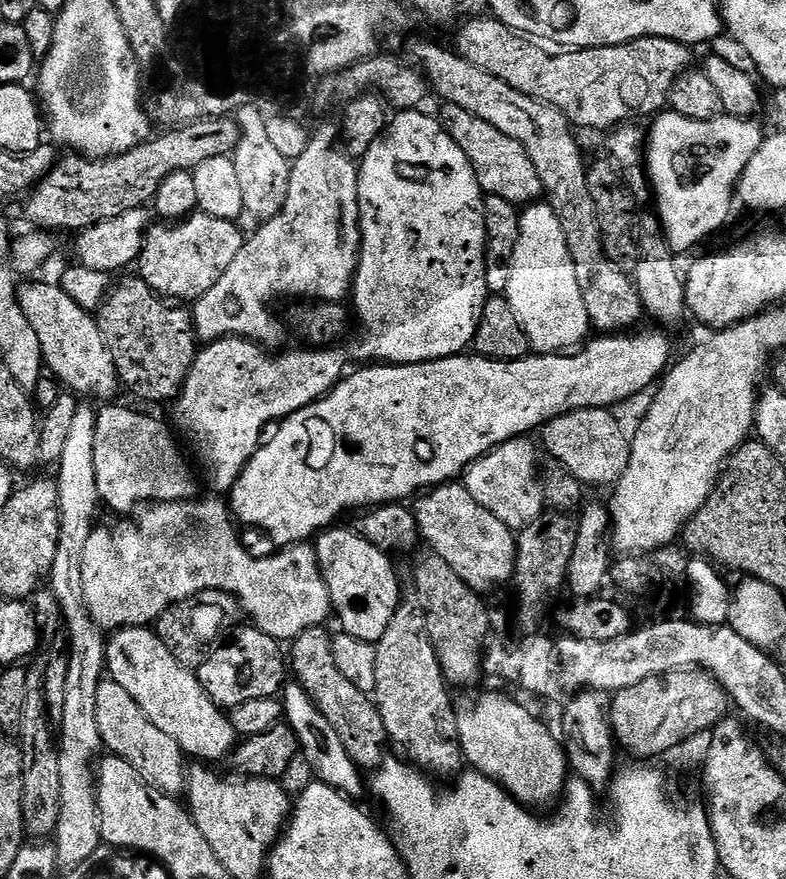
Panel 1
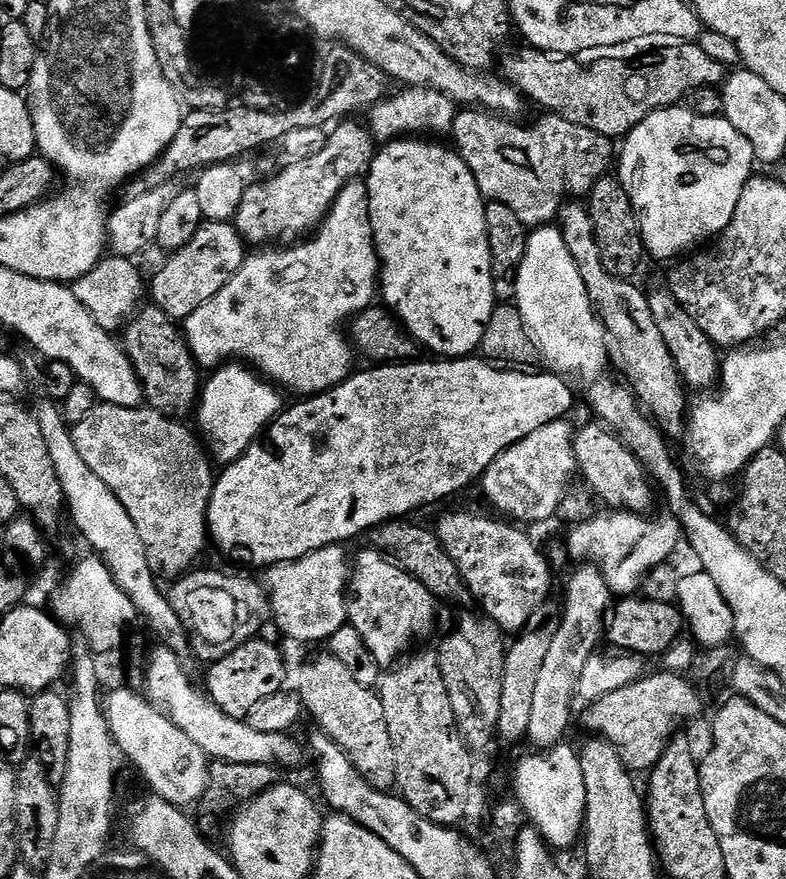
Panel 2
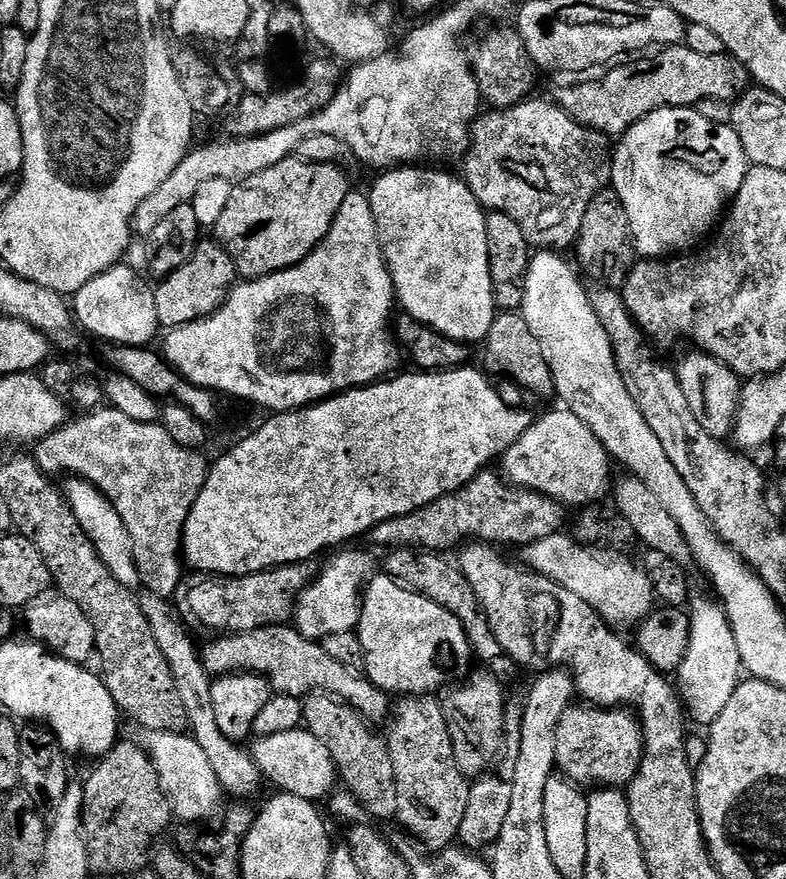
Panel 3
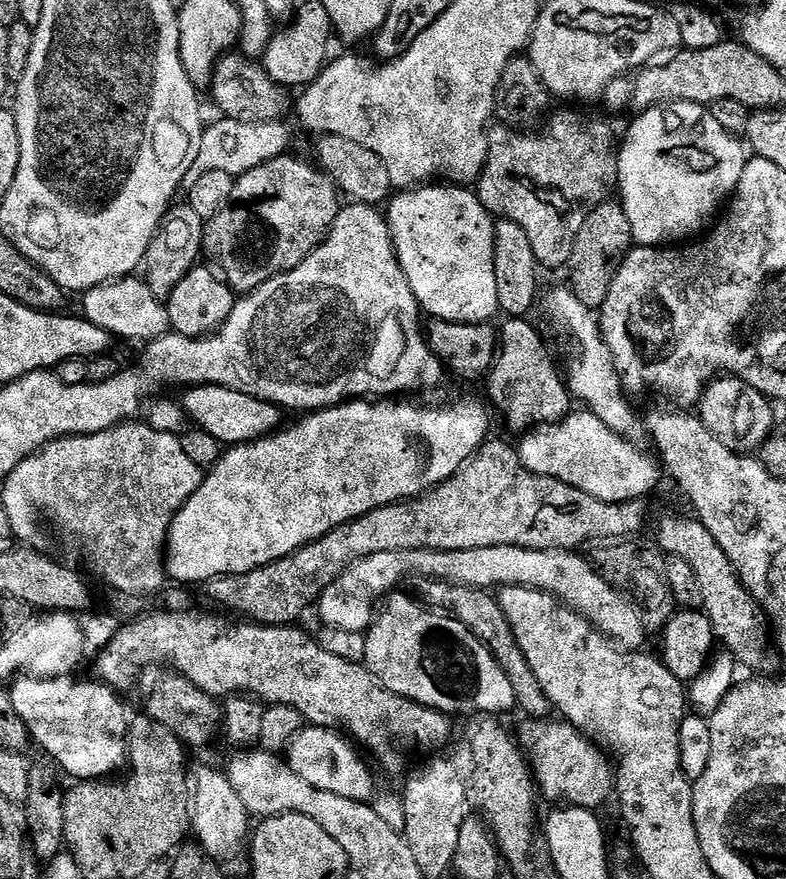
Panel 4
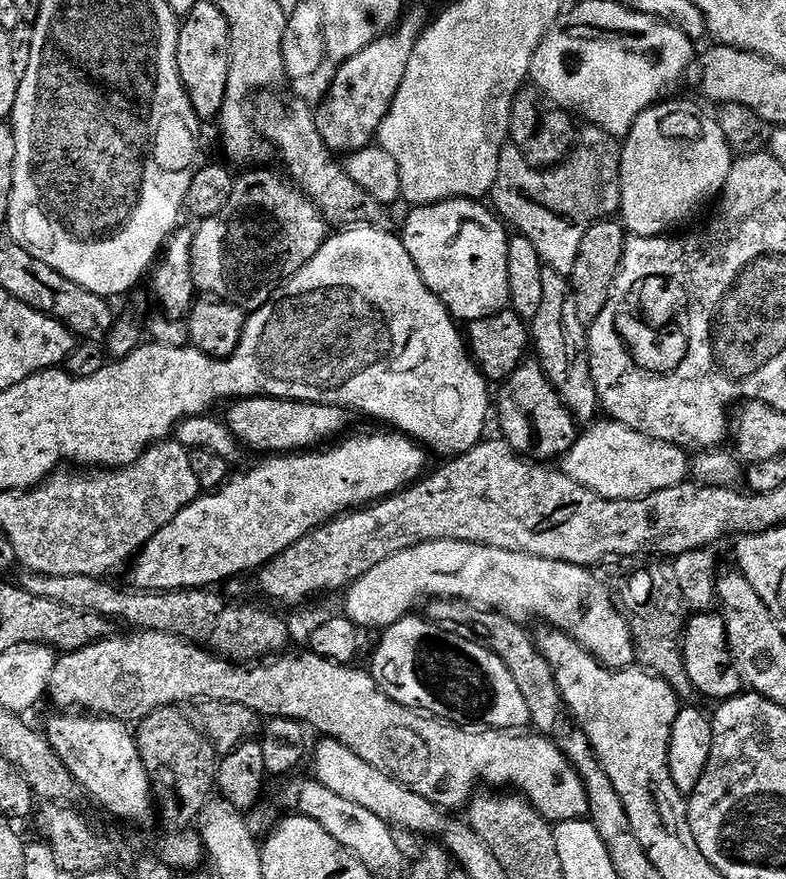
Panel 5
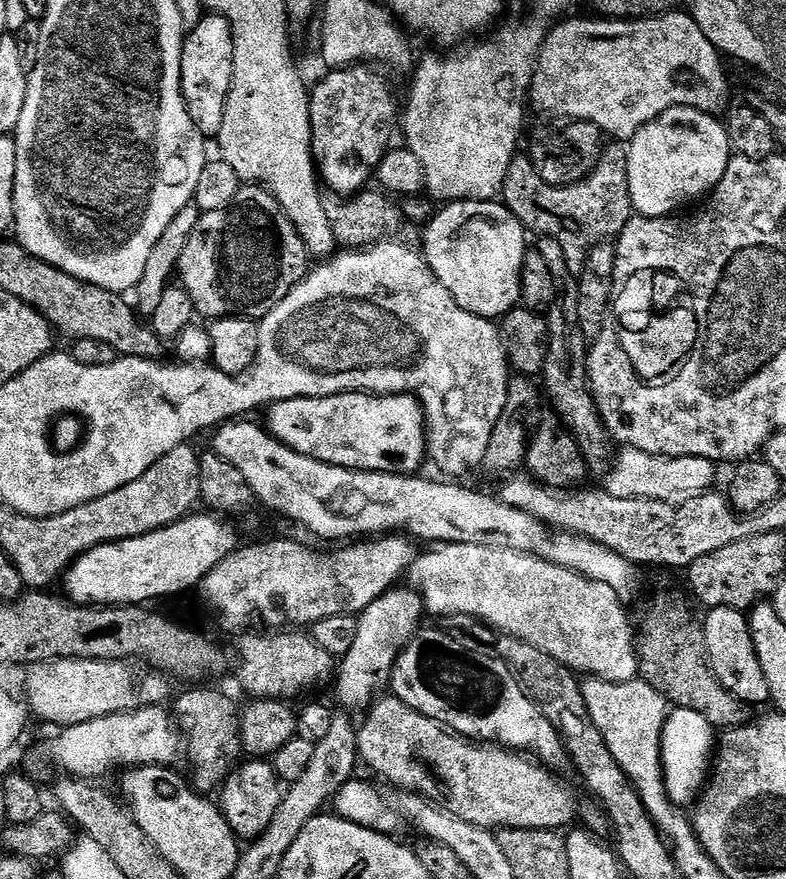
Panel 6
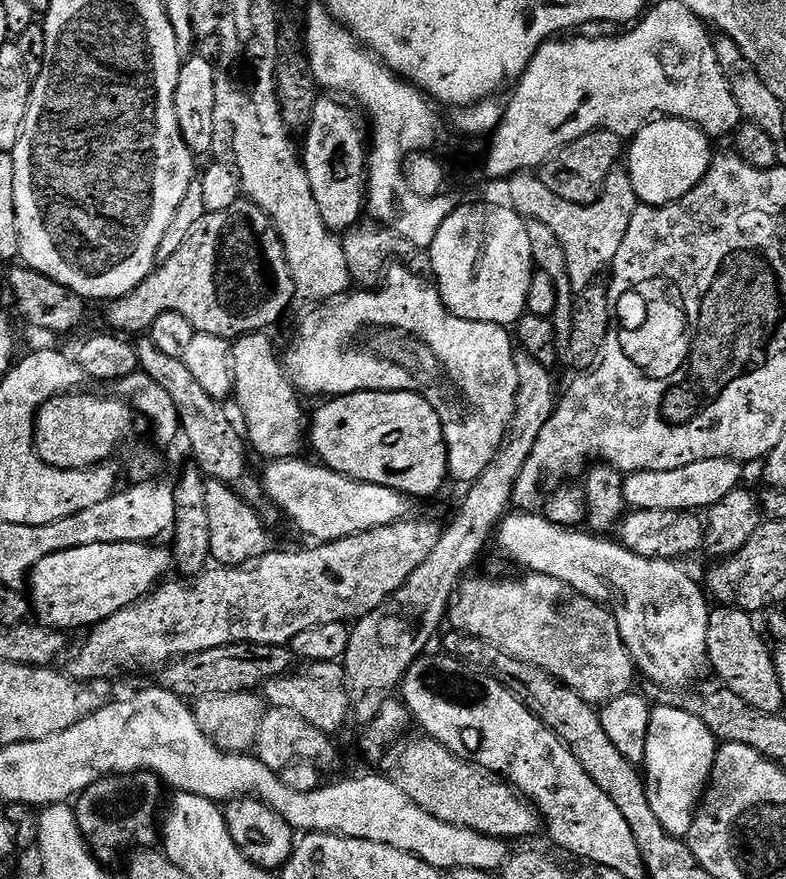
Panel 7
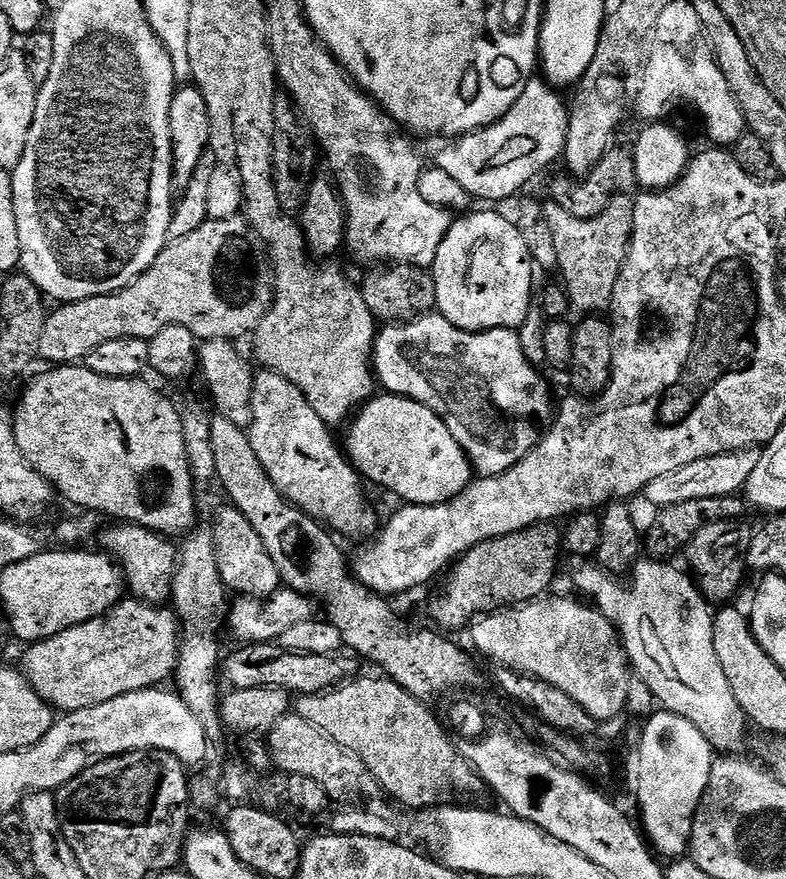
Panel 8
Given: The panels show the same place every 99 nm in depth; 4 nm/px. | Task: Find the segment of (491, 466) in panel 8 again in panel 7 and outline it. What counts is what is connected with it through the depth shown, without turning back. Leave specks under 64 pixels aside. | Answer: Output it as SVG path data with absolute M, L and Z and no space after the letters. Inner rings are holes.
M403 266L389 267L386 272L386 283L379 290L356 290L331 306L313 308L316 309L301 322L300 333L297 334L296 341L285 350L284 356L282 352L282 367L288 375L289 382L296 387L296 391L305 397L320 396L319 398L349 396L351 392L413 392L426 398L430 402L430 406L434 406L434 410L442 422L444 441L448 447L449 477L453 481L455 479L461 480L464 486L471 486L483 474L486 466L490 466L490 462L494 462L498 450L504 444L504 436L508 432L508 427L512 425L514 418L516 399L518 398L518 370L514 366L514 340L513 337L512 340L508 337L509 329L498 324L470 322L458 318L448 311L447 306L442 302L439 291L431 283L425 282Z

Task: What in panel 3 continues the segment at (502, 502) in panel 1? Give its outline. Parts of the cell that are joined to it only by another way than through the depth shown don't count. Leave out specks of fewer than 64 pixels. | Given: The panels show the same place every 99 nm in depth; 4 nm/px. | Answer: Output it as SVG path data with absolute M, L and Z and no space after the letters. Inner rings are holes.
M559 410L533 419L532 425L510 446L502 457L502 472L518 488L529 488L553 496L566 506L585 506L603 501L613 487L612 466L614 460L604 449L590 426L573 412Z

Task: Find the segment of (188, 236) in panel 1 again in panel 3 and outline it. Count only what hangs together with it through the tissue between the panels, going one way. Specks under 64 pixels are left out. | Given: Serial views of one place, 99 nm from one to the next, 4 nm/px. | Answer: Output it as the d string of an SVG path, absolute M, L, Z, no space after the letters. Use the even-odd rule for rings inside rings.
M201 239L190 262L186 262L186 266L163 277L155 285L161 325L173 329L195 320L201 320L206 316L212 316L228 301L228 293L236 287L237 283L236 264L232 261L227 248L220 243L219 239Z

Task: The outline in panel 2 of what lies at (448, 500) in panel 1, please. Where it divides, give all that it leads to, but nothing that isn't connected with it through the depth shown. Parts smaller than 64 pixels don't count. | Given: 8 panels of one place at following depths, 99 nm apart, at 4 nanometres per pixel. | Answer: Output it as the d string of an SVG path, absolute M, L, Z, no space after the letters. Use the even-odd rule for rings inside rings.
M448 512L434 524L434 531L446 554L454 558L464 585L472 591L472 600L484 607L483 615L493 620L501 633L519 634L529 627L528 622L544 600L544 592L551 590L554 569L523 527L492 516L484 512Z

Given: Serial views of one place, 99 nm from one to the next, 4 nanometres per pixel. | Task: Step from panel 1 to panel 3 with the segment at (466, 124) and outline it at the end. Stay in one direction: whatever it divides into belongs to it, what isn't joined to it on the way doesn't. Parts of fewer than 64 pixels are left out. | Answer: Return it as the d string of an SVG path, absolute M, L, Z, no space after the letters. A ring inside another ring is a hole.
M529 98L523 100L518 106L513 108L498 108L488 110L477 119L472 126L472 145L468 148L467 156L463 157L464 172L463 179L468 181L468 188L474 195L476 201L482 205L485 210L494 212L505 212L510 214L510 218L514 218L514 222L518 222L518 226L522 226L522 230L526 234L528 243L540 250L564 250L560 248L571 249L576 243L576 239L580 237L582 230L582 218L586 218L586 210L590 206L590 202L598 193L605 191L612 182L612 157L614 155L614 144L609 137L603 132L599 132L594 128L588 128L585 124L580 124L559 104L548 100L536 100L537 98Z

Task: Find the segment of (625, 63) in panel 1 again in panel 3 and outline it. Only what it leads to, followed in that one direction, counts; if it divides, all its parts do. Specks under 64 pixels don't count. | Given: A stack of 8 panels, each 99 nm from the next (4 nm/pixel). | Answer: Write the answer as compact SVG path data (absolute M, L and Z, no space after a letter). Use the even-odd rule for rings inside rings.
M683 43L661 47L657 52L660 52L657 56L633 59L636 60L633 64L621 63L616 66L621 68L606 73L601 80L584 80L573 88L564 88L554 96L555 103L578 123L603 132L609 138L619 138L639 120L660 108L676 110L688 108L691 104L692 107L699 106L703 100L731 101L750 87L747 68L731 54L696 52Z

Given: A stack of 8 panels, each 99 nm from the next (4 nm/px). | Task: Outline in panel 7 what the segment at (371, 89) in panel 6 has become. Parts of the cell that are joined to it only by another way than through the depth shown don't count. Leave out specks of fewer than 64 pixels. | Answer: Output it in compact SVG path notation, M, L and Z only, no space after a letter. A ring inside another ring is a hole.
M322 96L312 111L312 120L308 124L302 140L302 163L306 170L306 178L310 178L310 190L314 190L314 202L318 202L318 214L322 214L322 222L330 231L343 234L361 223L360 215L366 212L366 193L368 191L368 154L366 132L360 129L361 117L347 108L347 103L340 104L339 99L332 96Z

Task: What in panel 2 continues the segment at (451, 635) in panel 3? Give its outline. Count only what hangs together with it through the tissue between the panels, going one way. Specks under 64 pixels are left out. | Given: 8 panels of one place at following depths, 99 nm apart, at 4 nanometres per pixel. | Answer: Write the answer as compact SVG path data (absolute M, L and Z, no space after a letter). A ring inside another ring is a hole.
M371 546L365 548L365 552L354 556L354 571L350 576L350 591L347 595L348 623L354 626L354 630L358 630L358 634L362 634L362 642L370 646L370 654L374 654L381 666L392 666L413 647L411 644L415 640L431 634L432 627L436 624L438 600L430 590L426 590L426 586L422 586L422 582L418 582L410 573L402 571L388 557Z

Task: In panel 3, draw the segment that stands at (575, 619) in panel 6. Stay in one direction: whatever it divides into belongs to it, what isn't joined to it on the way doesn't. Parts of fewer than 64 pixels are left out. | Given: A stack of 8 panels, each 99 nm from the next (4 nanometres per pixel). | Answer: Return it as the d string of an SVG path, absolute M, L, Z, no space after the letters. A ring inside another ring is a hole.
M558 531L533 544L523 545L523 563L535 572L543 572L557 580L566 590L578 594L606 623L617 630L635 629L654 611L652 578L628 556L615 556L615 551L603 552L600 546L580 544L572 534ZM352 548L349 552L337 551L332 561L313 580L296 602L294 627L307 640L322 642L330 634L338 634L341 630L354 632L360 626L360 606L362 593L374 575L372 556L368 552L359 552Z

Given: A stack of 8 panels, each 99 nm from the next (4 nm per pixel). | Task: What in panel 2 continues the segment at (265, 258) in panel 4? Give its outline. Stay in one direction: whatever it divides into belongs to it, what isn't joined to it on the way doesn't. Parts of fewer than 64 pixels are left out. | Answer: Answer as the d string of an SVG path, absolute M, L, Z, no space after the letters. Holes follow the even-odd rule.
M345 118L339 121L328 132L326 146L322 146L322 150L318 150L318 154L314 154L314 158L285 163L285 168L281 172L274 173L269 180L264 180L261 184L249 183L245 187L242 204L238 206L234 221L240 237L249 245L256 244L252 246L272 246L277 242L292 242L297 238L307 237L309 233L324 223L324 217L332 209L332 204L338 198L341 190L350 181L363 177L367 173L377 151L377 141L361 121L360 124L356 118Z

